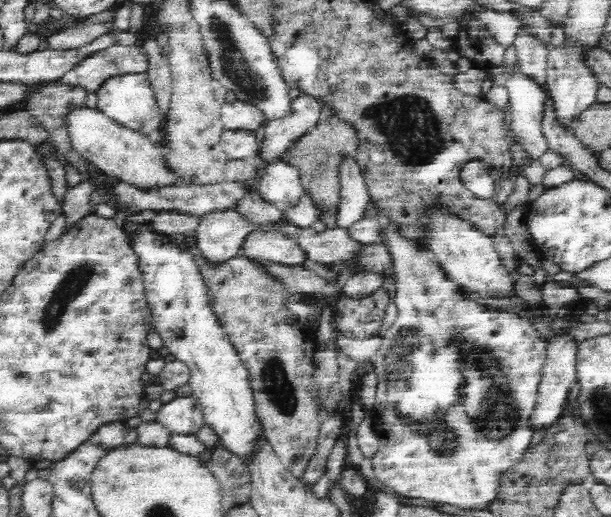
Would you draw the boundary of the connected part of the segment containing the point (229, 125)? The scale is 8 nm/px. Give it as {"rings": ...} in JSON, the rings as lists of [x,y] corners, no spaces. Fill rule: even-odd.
{"rings":[[[235,100],[221,105],[221,122],[226,130],[252,130],[261,128],[266,117],[258,107]]]}

